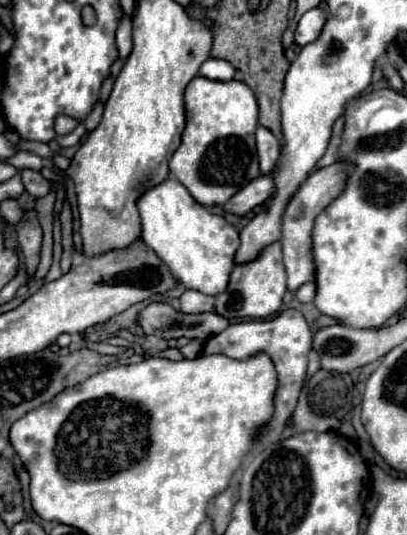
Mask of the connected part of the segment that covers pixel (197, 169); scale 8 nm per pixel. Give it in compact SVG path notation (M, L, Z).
M195 77L185 89L185 131L179 149L169 161L171 175L205 207L223 205L249 181L261 175L255 149L257 101L243 81L211 81Z

